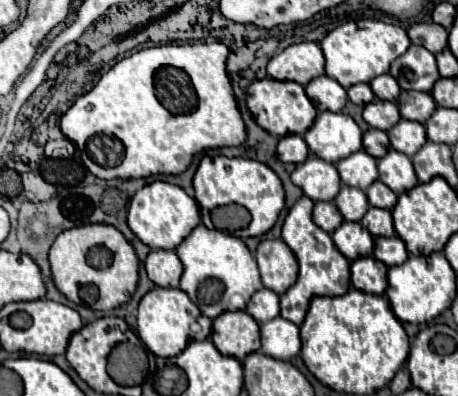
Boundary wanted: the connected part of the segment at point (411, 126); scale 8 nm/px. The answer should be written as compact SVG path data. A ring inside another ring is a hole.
M401 119L393 129L387 131L387 135L389 135L391 147L397 149L399 153L405 153L407 157L413 157L427 143L425 127L417 121Z

